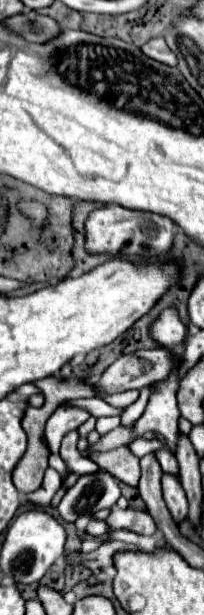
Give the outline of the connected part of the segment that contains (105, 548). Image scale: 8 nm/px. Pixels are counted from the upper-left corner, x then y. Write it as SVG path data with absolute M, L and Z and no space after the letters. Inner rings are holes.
M104 541L94 553L74 553L70 555L66 561L68 563L84 563L88 569L96 571L96 569L104 569L104 567L112 567L114 565L114 555L116 553L124 553L124 551L142 551L138 545L130 545L130 543L120 543L120 541Z

